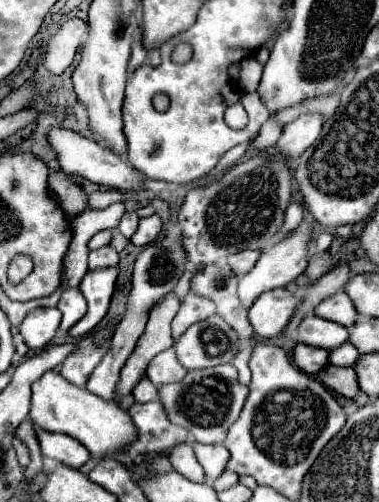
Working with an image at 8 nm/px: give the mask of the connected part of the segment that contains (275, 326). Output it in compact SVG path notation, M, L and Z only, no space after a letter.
M274 289L262 293L262 299L256 299L256 303L248 311L254 333L266 339L278 337L290 323L298 303L300 299L288 289Z

